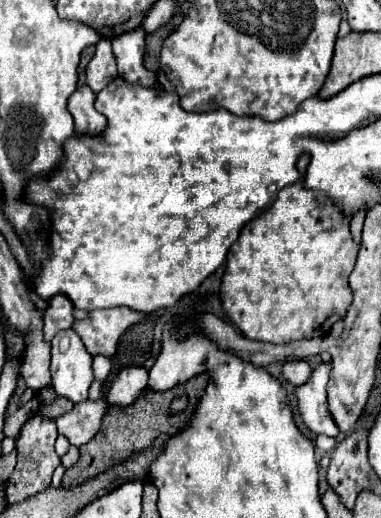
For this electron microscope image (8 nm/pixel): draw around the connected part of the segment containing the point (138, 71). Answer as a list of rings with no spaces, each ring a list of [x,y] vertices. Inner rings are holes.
[[[144,28],[124,32],[112,40],[112,50],[118,60],[118,74],[132,84],[156,86],[154,72],[144,68]]]

